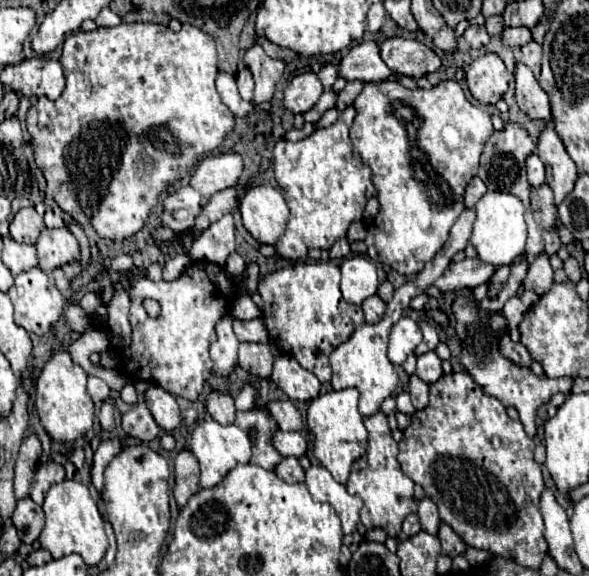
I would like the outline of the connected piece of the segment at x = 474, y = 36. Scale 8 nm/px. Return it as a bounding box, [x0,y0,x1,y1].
[462,25,490,49]

